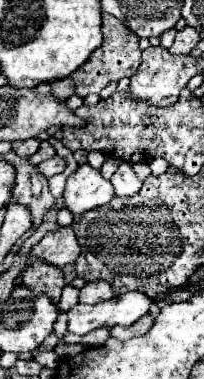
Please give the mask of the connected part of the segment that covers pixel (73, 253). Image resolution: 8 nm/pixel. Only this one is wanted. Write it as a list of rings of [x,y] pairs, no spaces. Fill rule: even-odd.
[[[58,228],[54,232],[48,232],[32,250],[32,258],[40,258],[44,264],[52,264],[58,268],[64,268],[68,264],[74,264],[80,254],[80,246],[76,242],[74,230],[68,228]]]

